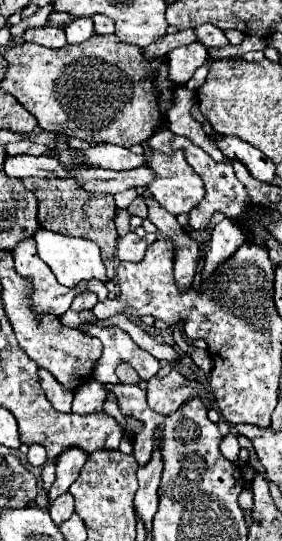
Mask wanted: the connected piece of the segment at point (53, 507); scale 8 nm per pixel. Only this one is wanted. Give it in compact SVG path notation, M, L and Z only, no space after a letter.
M64 493L60 497L56 497L52 503L50 503L50 509L48 509L52 521L56 525L62 525L72 513L74 513L74 497L70 493Z

